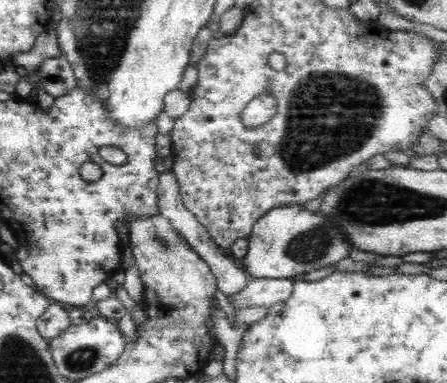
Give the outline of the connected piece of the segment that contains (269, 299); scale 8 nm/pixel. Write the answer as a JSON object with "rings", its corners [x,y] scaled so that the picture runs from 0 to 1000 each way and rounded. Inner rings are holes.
{"rings":[[[566,723],[553,736],[546,757],[508,778],[526,812],[568,799],[604,802],[651,773],[658,734],[658,726],[570,728]]]}

